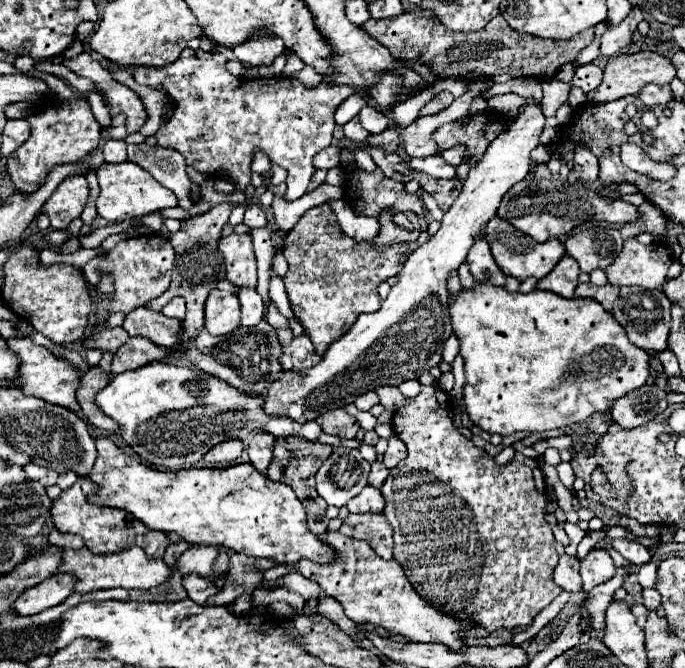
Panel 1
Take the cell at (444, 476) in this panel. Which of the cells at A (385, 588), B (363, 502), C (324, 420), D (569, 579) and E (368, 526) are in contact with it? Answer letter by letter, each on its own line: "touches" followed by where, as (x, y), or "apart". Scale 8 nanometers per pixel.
A: touches (425, 600)
B: touches (384, 499)
C: apart
D: touches (553, 577)
E: touches (392, 532)

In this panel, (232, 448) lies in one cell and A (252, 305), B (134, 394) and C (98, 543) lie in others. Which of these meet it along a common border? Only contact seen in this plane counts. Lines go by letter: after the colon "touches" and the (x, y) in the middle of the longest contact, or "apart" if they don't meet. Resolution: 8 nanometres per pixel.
A: apart
B: touches (222, 442)
C: apart

